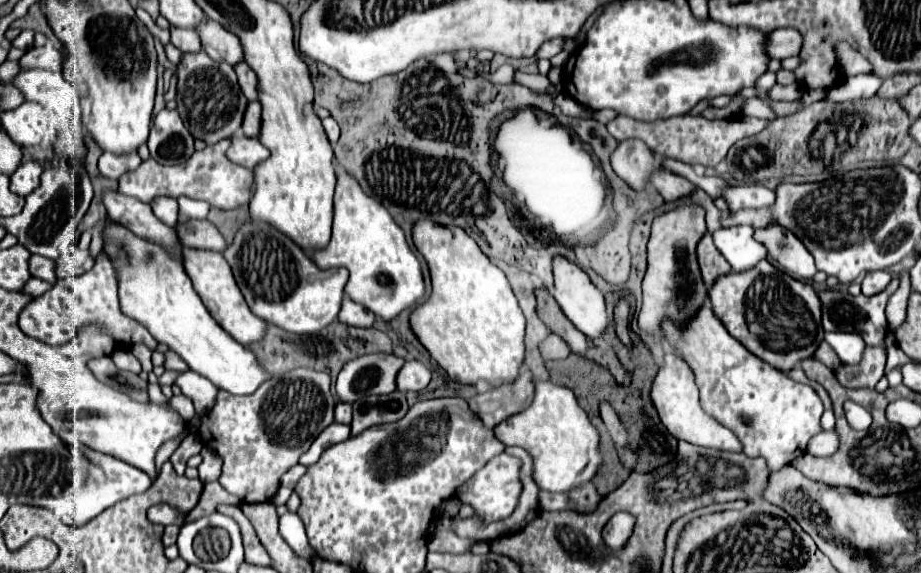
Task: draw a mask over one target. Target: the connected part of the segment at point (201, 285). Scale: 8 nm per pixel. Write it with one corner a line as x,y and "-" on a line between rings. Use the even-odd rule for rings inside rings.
185,247
185,271
191,277
197,295
201,297
205,307
211,311
211,317
227,333
231,333
243,345
257,343
265,337
267,323
249,311
249,307
245,303
245,297
243,297
243,293
239,291
239,287
235,283
231,267
229,267
229,263
225,261
225,257
221,253
215,253
215,251
189,251

